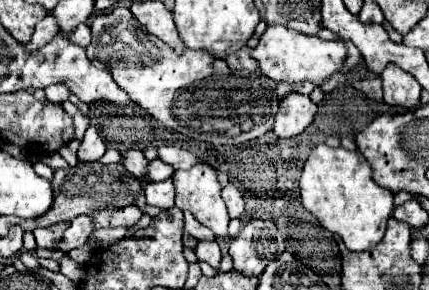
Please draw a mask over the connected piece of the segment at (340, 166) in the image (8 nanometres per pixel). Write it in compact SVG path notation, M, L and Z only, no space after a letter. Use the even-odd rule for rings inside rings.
M325 143L313 147L305 161L299 189L303 207L311 211L327 231L341 235L347 249L365 251L383 239L387 219L393 211L393 193L371 179L371 167L361 153Z

